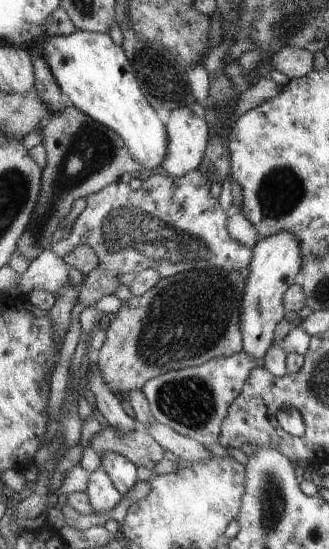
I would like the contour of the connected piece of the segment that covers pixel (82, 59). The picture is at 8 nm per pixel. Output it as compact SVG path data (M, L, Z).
M78 30L70 36L50 38L44 44L44 50L50 66L54 66L52 70L58 76L64 94L68 94L72 104L78 106L86 116L114 130L124 140L130 158L142 168L156 170L164 162L170 144L166 118L162 112L150 106L140 92L124 48L116 46L108 34Z

